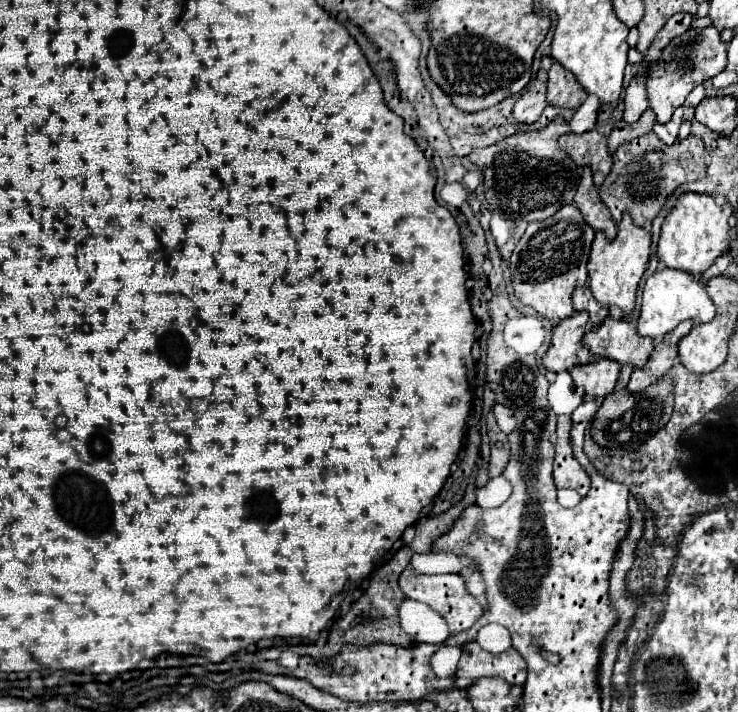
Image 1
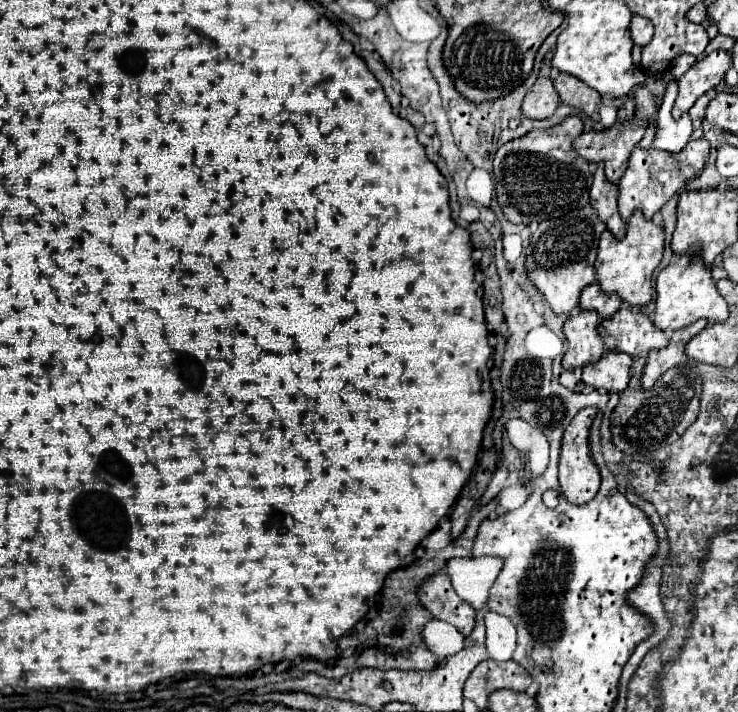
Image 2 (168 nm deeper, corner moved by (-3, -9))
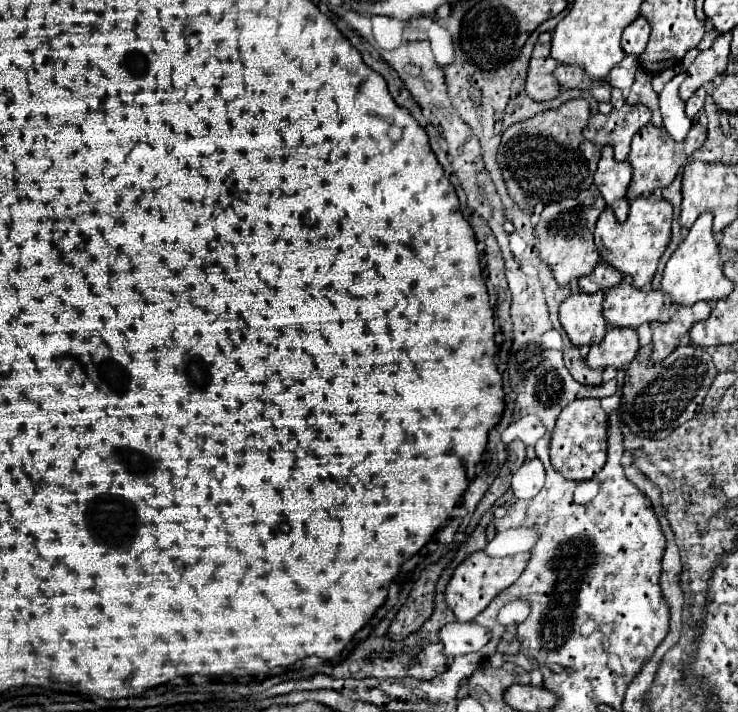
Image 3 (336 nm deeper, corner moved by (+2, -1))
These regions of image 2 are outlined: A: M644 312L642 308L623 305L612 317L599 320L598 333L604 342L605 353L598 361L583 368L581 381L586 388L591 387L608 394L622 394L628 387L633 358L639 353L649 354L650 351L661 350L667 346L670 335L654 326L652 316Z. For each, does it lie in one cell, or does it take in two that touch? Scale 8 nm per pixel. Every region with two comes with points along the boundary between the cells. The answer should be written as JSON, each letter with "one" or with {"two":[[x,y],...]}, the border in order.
{"A":{"two":[[605,351],[620,350],[623,353],[629,354],[632,358]]}}

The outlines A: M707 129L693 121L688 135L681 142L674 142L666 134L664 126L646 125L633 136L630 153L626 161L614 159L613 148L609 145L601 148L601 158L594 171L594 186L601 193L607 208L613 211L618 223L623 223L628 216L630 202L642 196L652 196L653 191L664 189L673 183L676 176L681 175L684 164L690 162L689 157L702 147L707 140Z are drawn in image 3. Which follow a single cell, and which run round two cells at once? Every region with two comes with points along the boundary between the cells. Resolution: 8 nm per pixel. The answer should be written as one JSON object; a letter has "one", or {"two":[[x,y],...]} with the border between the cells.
{"A":{"two":[[626,161],[629,165],[630,175],[625,197],[629,202]]}}

